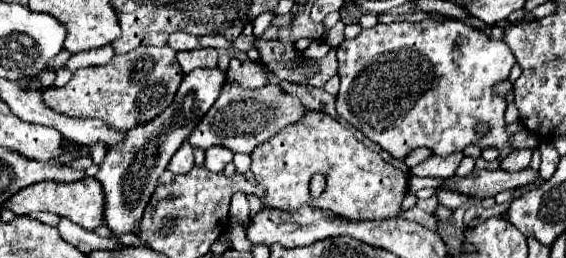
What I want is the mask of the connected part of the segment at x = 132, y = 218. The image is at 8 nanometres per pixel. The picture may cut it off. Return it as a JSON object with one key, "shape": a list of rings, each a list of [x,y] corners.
{"shape":[[[194,68],[184,76],[174,102],[156,120],[128,130],[126,140],[118,148],[106,152],[96,180],[104,188],[104,222],[112,230],[112,236],[120,238],[122,234],[140,232],[144,208],[156,190],[160,174],[166,170],[170,158],[184,144],[192,128],[196,128],[202,116],[212,108],[216,96],[220,96],[224,80],[226,76],[218,68]]]}

